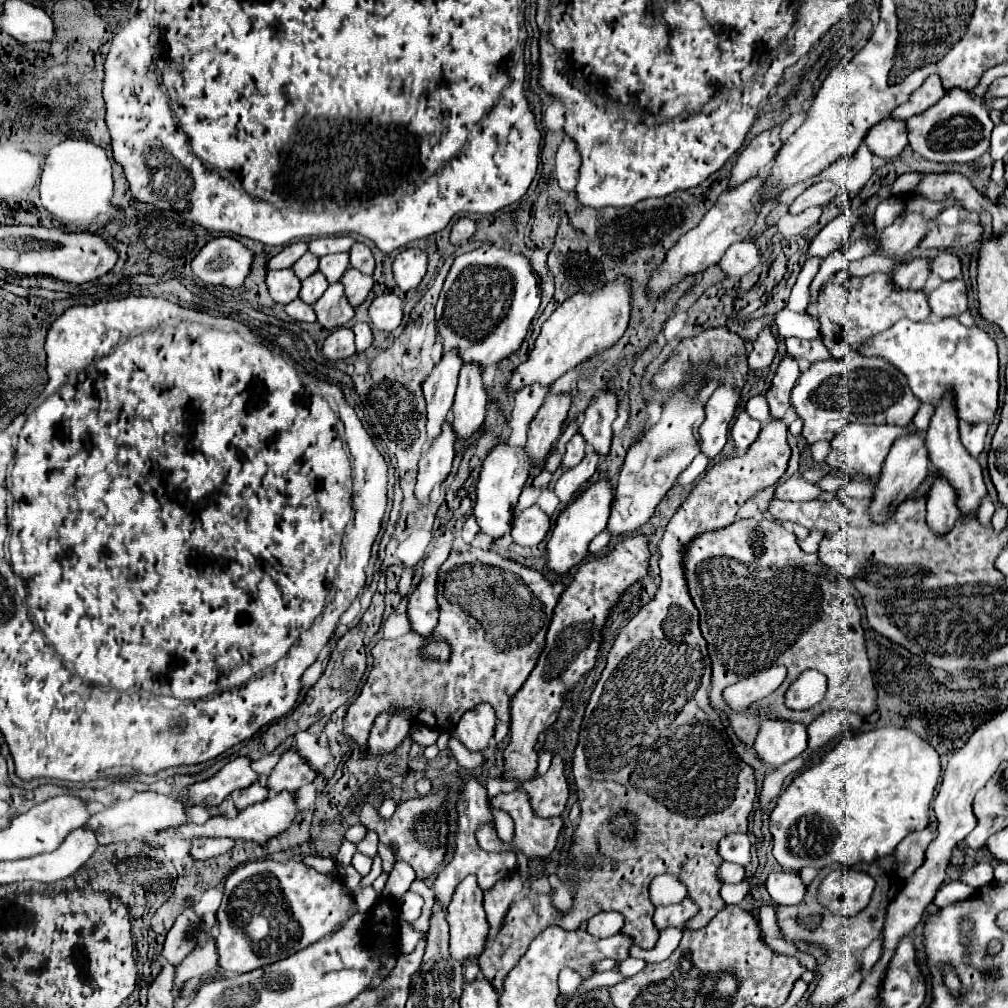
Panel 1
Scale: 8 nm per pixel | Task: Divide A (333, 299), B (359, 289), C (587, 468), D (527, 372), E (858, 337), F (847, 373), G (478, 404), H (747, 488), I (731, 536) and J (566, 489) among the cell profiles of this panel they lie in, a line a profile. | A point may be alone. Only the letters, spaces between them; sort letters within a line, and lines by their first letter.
A
B
C J
D
E
F
G
H
I

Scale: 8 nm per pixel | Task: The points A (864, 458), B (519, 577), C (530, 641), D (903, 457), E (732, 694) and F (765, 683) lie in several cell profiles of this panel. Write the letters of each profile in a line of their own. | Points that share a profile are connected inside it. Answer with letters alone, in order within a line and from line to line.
A
B C
D
E F

